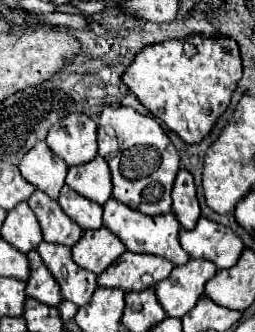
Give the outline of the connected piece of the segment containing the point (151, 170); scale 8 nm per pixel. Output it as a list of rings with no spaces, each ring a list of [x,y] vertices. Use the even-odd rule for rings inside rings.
[[[105,106],[99,116],[99,156],[103,156],[111,168],[113,198],[147,216],[171,212],[171,188],[179,172],[179,154],[155,118],[143,116],[127,106]]]

